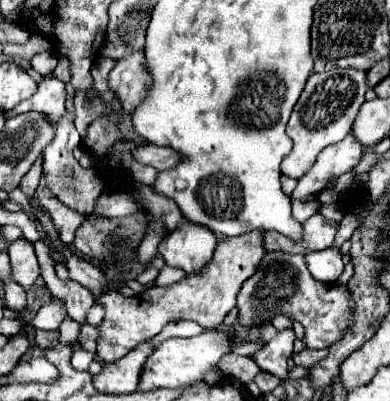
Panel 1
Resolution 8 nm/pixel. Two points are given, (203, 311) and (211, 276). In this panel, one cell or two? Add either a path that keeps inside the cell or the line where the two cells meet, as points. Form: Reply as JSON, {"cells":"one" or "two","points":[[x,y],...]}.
{"cells":"one","points":[[205,302]]}

